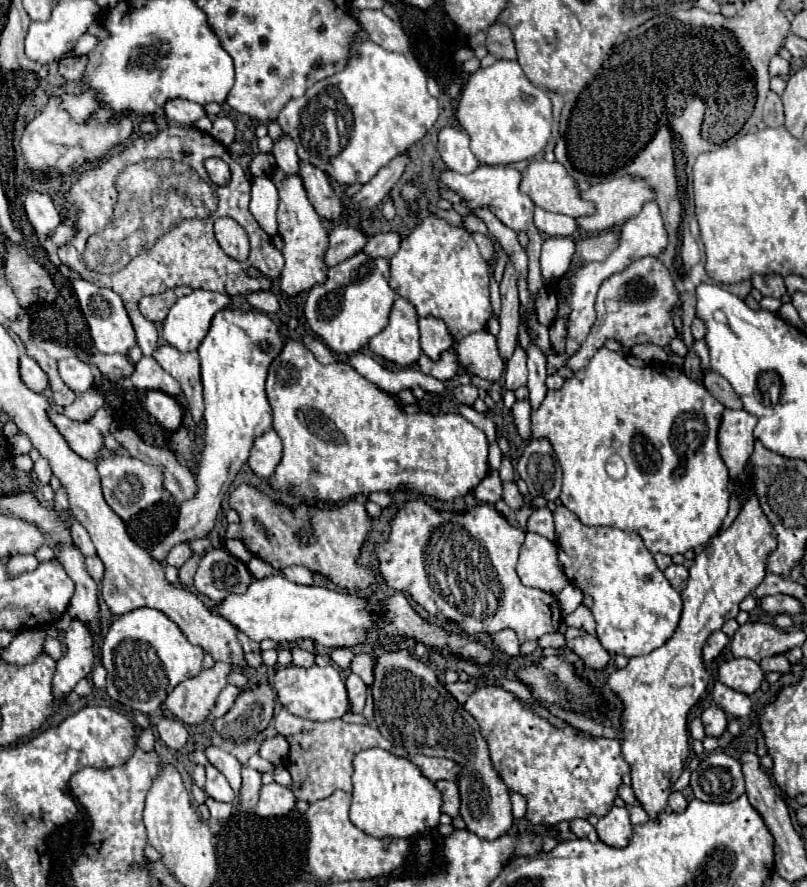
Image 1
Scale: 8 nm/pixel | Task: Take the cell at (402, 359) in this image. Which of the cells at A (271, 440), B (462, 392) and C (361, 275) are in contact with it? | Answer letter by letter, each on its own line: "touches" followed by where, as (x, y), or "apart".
A: apart
B: apart
C: touches (387, 322)

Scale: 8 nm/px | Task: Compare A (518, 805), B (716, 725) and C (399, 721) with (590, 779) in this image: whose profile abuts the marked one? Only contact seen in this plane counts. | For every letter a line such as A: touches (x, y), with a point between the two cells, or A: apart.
A: touches (525, 802)
B: apart
C: touches (487, 747)

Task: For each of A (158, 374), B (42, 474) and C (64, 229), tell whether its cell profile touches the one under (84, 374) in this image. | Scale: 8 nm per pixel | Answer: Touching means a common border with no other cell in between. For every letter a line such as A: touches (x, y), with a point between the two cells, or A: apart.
A: apart
B: apart
C: apart

